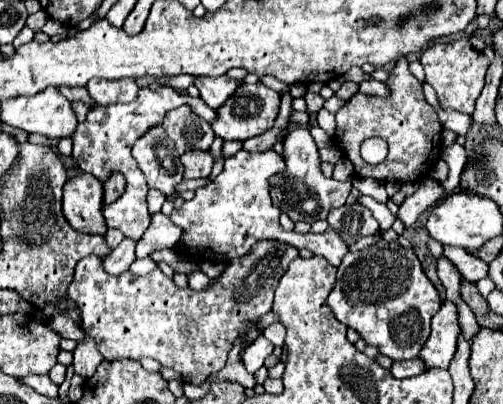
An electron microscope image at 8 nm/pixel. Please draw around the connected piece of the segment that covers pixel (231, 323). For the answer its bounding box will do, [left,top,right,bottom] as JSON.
[68,240,298,384]

